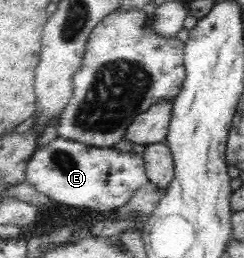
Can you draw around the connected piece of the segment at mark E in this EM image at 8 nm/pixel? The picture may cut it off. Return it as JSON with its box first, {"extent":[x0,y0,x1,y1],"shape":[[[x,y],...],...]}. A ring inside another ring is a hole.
{"extent":[25,136,150,212],"shape":[[[59,136],[30,157],[25,180],[58,204],[99,212],[113,212],[125,206],[135,190],[150,182],[141,153],[90,147]]]}

